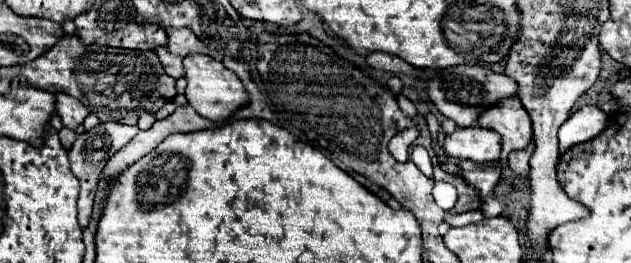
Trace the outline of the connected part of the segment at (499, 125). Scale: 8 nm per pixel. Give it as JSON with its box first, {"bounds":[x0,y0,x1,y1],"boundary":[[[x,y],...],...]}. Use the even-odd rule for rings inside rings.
{"bounds":[479,98,533,168],"boundary":[[[519,98],[503,100],[497,106],[483,112],[479,118],[479,126],[501,134],[503,152],[501,152],[501,158],[495,162],[501,168],[505,166],[511,150],[527,148],[533,142],[533,124],[527,110],[519,102]]]}

